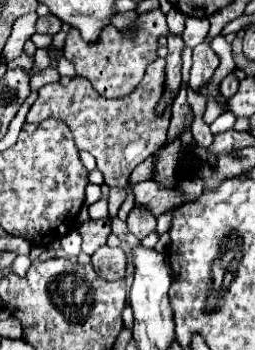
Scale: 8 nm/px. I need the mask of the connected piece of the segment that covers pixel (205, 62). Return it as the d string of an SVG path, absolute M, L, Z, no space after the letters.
M201 43L193 49L193 67L191 67L191 79L189 85L191 89L199 89L203 83L207 83L213 75L213 71L219 65L219 57L215 55L215 51L207 45Z

